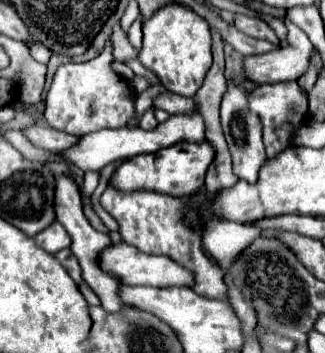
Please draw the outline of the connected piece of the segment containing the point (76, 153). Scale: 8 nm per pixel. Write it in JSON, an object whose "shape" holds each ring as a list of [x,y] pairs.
{"shape":[[[200,106],[194,108],[194,112],[190,114],[172,114],[166,122],[158,124],[156,130],[142,130],[142,128],[116,128],[116,130],[98,130],[98,132],[92,132],[92,134],[86,134],[82,136],[76,146],[70,146],[68,150],[62,150],[58,152],[66,162],[72,162],[74,166],[78,166],[82,172],[88,172],[88,170],[102,170],[106,164],[110,162],[116,162],[116,160],[126,160],[126,158],[132,158],[132,156],[138,156],[138,154],[150,154],[150,152],[156,152],[156,150],[162,150],[162,148],[168,148],[172,144],[178,144],[178,142],[184,142],[184,140],[192,140],[192,142],[200,142],[204,140],[204,118],[200,114]]]}

